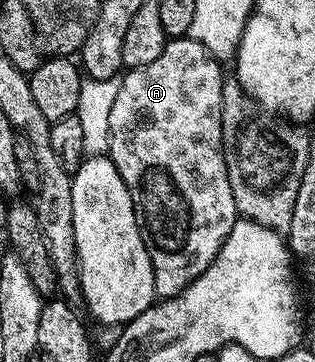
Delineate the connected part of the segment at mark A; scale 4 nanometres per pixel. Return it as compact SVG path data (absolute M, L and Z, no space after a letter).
M191 36L173 38L165 41L162 56L158 56L158 60L153 60L142 68L128 70L120 78L118 96L114 100L114 108L110 108L110 140L108 141L106 154L118 168L118 172L130 192L132 202L136 205L136 216L140 219L144 243L150 252L150 260L154 268L156 296L160 300L174 298L176 295L181 294L190 283L198 280L198 276L202 276L202 272L206 272L206 268L210 268L210 264L218 256L222 244L230 236L234 224L238 221L236 205L234 204L234 192L230 188L230 180L228 179L228 165L224 159L222 96L224 95L226 75L220 70L223 70L221 63L217 62L216 57L206 47L198 44L198 40L194 40Z

